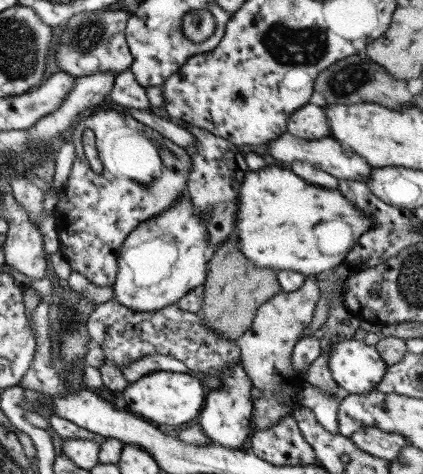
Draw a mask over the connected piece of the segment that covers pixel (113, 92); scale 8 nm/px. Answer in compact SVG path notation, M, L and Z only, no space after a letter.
M129 71L117 73L114 77L111 90L106 95L109 102L127 109L150 109L145 90L135 82Z

